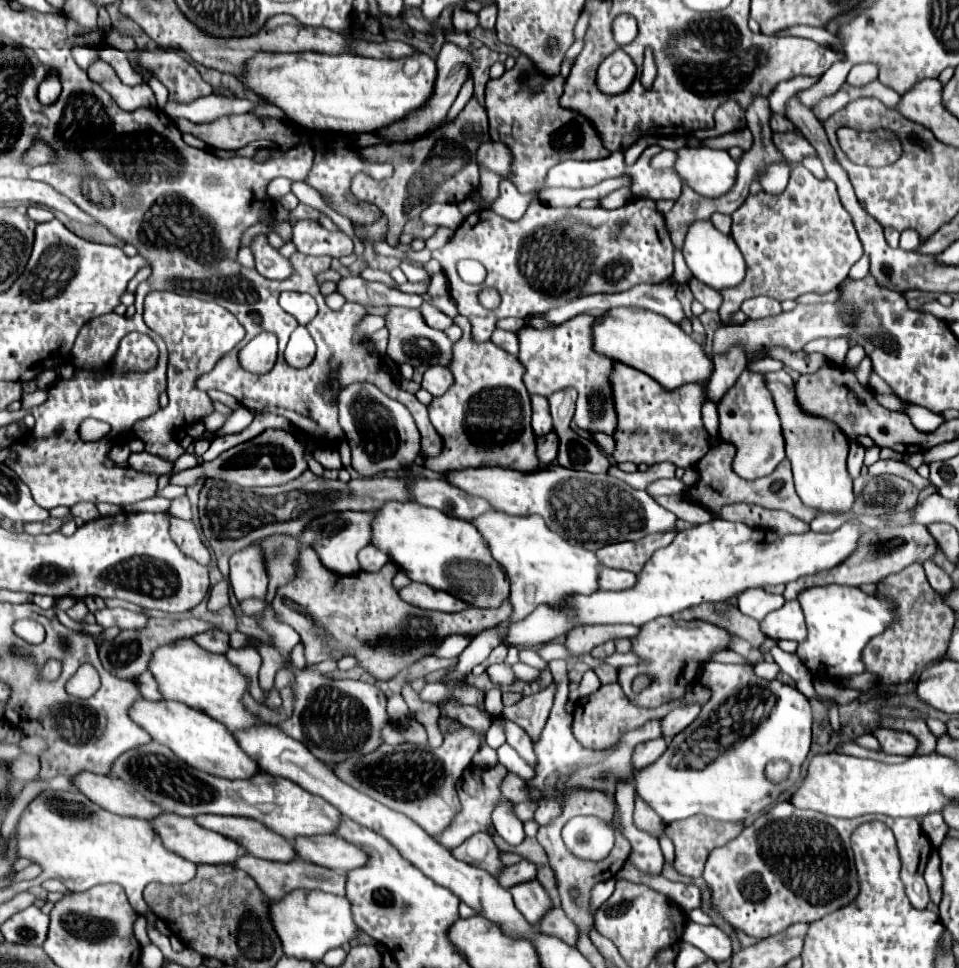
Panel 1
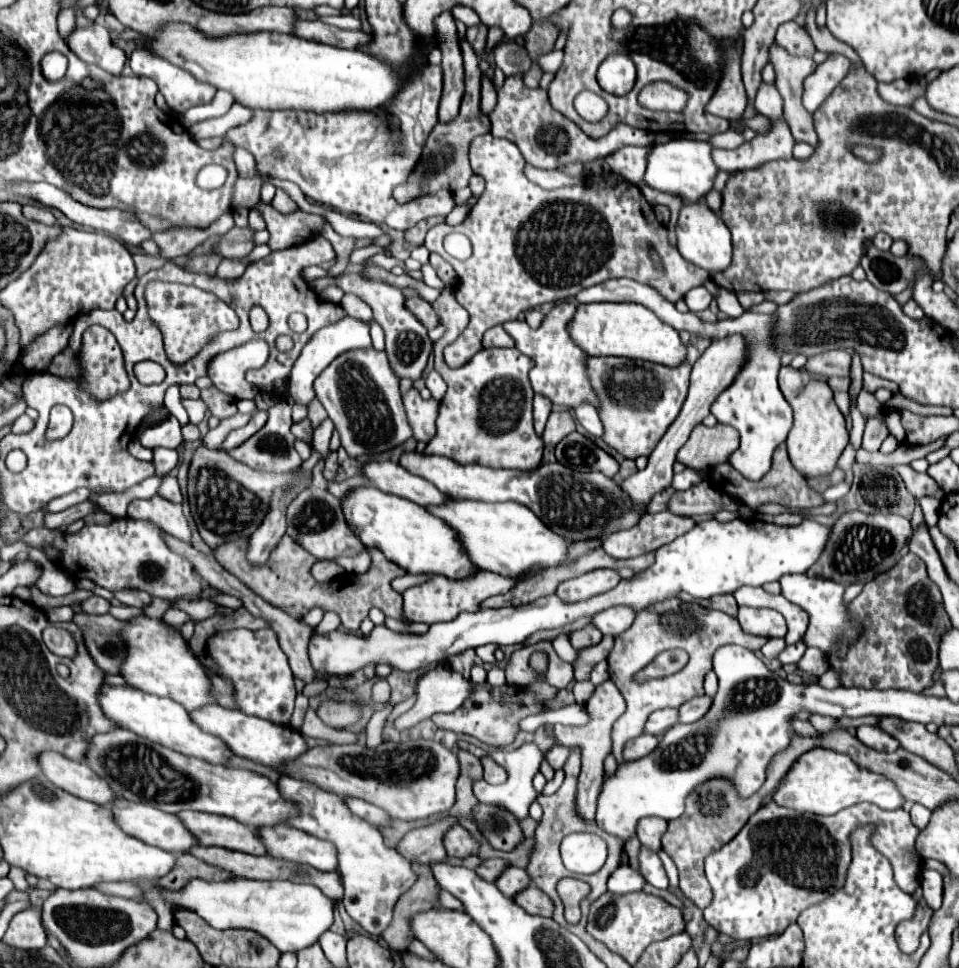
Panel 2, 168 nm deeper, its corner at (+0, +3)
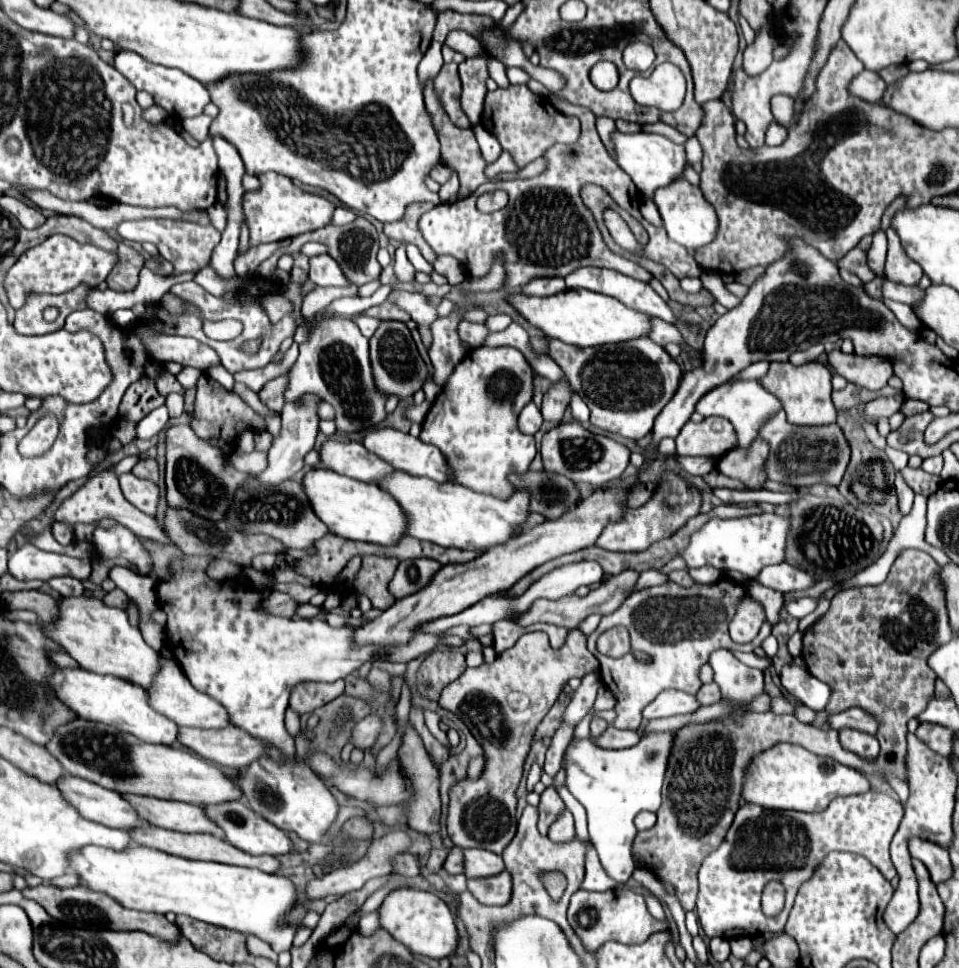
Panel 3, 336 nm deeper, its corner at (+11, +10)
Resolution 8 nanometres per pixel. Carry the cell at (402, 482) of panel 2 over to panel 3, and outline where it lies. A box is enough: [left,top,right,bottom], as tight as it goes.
[320,440,394,482]

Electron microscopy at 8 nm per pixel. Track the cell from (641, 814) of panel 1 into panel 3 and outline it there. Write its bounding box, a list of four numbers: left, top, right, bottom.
[634,812,656,832]

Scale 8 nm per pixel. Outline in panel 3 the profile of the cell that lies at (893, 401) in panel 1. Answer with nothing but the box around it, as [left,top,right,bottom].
[828,348,892,390]

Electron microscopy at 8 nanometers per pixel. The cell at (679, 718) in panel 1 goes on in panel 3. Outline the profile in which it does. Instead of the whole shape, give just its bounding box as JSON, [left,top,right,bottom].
[696,682,720,706]

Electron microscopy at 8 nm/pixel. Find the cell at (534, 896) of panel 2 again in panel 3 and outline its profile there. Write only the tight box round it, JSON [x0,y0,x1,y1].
[468,872,512,906]

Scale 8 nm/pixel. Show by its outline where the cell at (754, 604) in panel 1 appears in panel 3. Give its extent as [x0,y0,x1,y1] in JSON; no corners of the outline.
[784,598,816,618]

